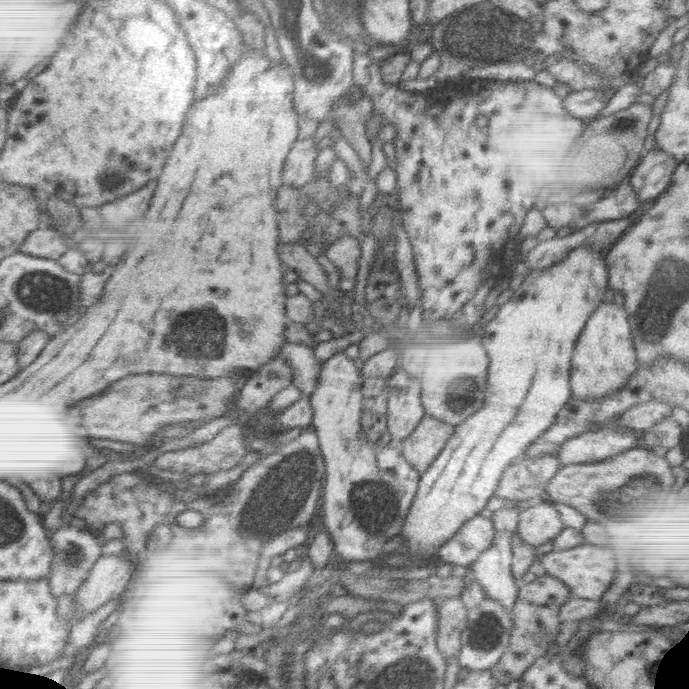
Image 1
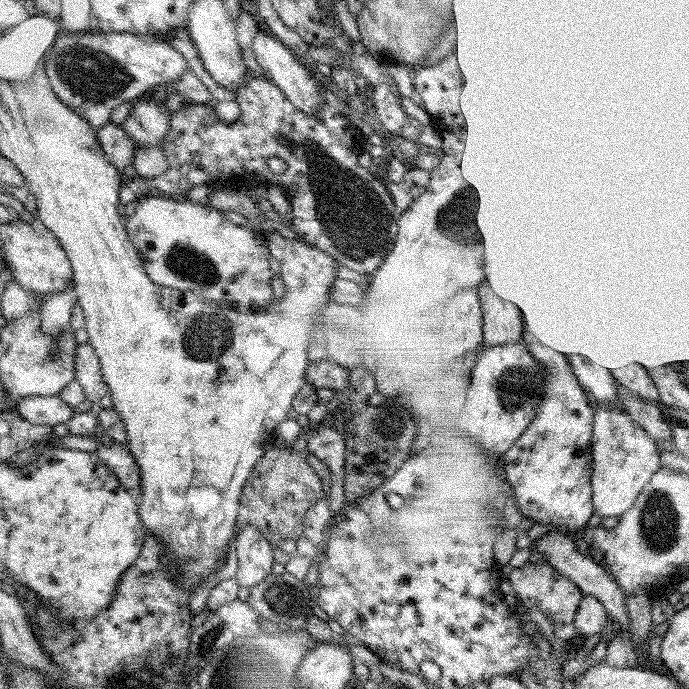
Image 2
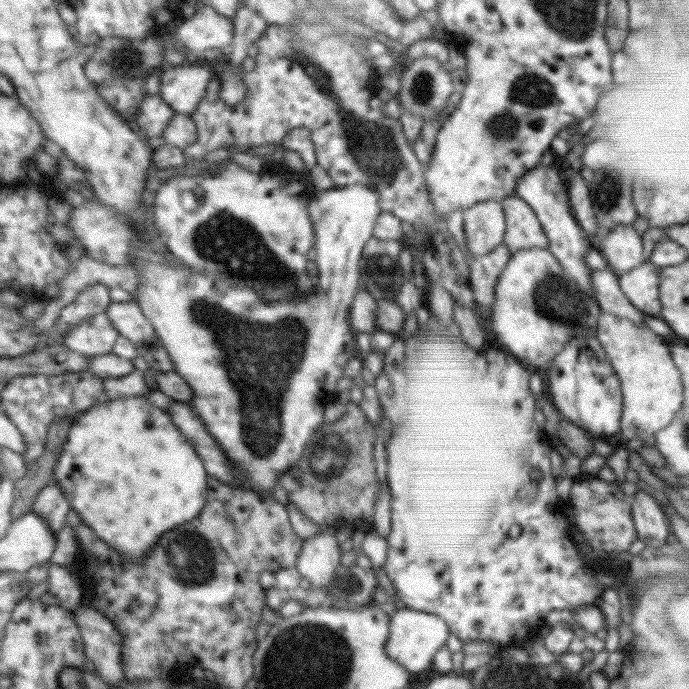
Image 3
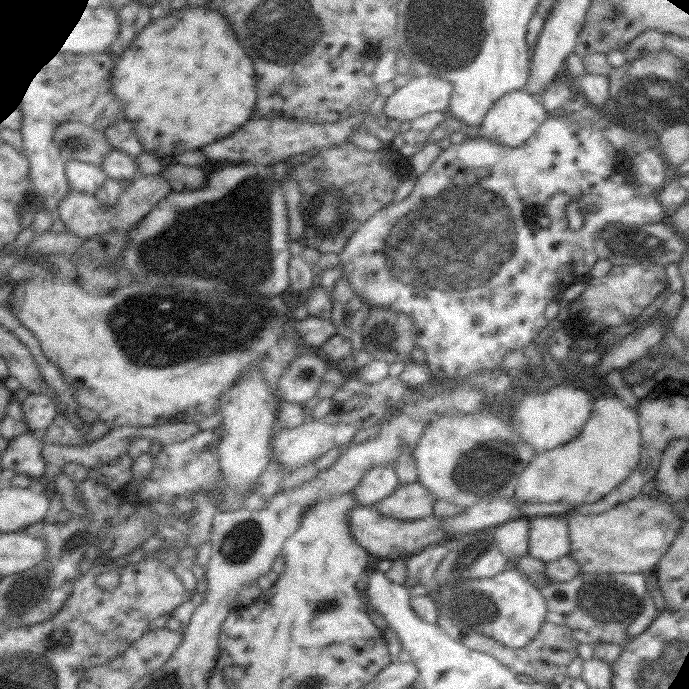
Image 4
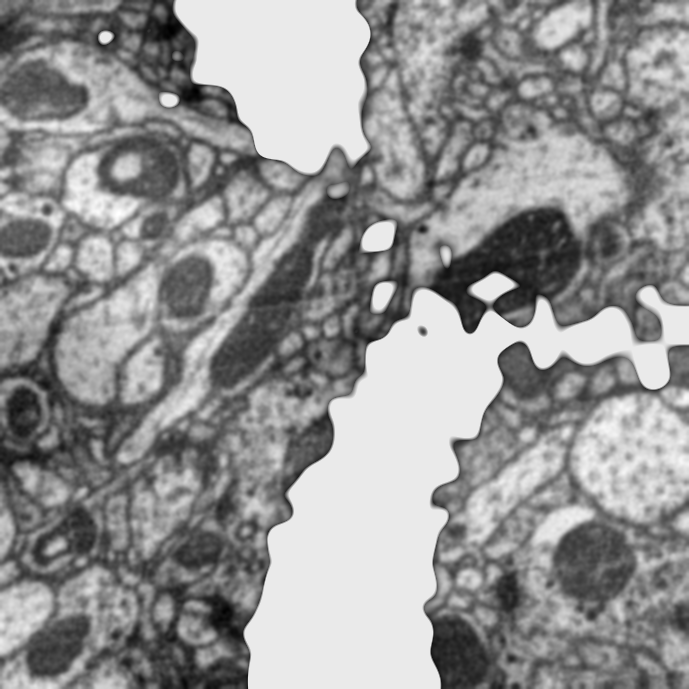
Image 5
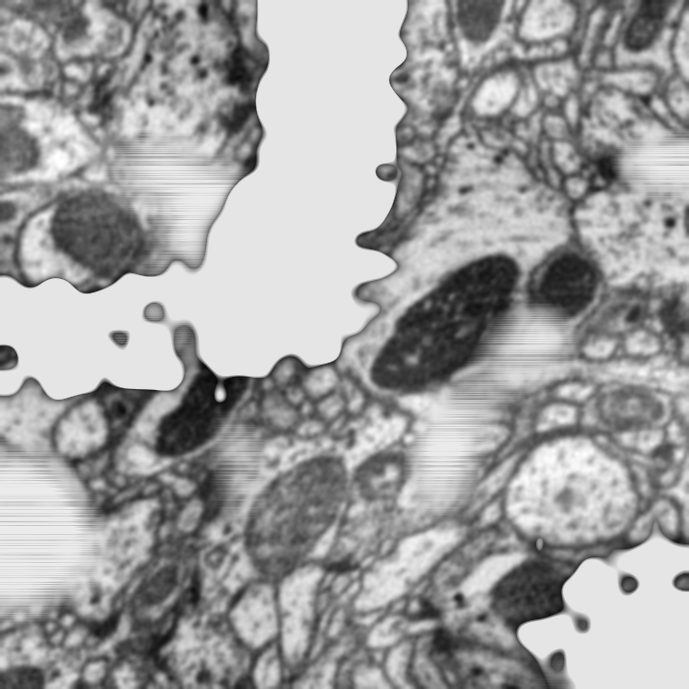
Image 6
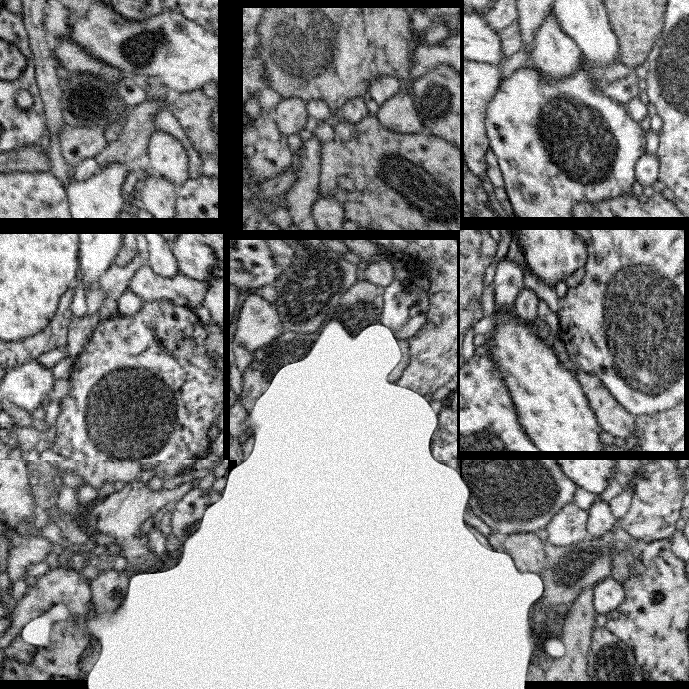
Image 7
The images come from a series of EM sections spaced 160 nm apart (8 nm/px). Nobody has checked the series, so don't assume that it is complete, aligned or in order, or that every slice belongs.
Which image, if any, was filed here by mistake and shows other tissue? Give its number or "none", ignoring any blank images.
7

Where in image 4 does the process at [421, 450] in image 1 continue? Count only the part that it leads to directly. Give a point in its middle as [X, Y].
[409, 501]

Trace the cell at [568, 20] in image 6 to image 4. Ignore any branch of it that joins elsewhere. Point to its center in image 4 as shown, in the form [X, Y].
[10, 552]

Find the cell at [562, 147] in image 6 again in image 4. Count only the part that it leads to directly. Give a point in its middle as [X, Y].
[39, 410]

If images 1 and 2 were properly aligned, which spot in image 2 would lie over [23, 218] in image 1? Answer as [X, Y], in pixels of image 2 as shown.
[11, 429]

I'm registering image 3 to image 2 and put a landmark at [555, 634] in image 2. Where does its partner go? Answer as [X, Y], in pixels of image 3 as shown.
[618, 555]

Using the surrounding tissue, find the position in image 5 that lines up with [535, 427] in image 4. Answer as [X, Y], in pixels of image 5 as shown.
[168, 352]

